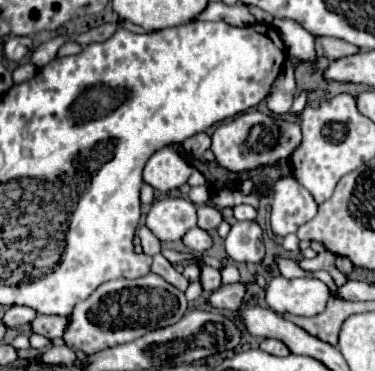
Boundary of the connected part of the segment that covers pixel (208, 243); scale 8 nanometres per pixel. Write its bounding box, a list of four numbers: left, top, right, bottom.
[183,228,213,254]

